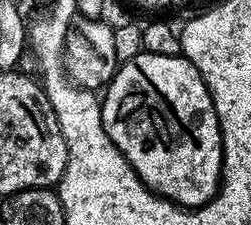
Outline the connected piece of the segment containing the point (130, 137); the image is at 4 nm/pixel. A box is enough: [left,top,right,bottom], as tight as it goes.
[101,50,221,208]

